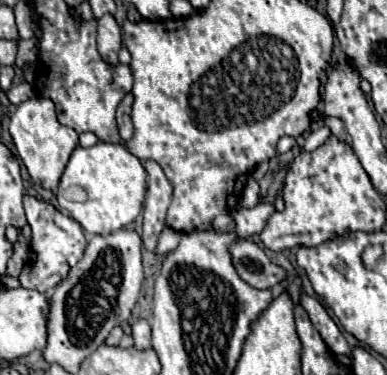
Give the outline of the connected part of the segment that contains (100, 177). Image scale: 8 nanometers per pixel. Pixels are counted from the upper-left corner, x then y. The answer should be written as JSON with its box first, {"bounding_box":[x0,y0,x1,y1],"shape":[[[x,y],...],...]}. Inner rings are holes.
{"bounding_box":[57,142,147,234],"shape":[[[97,142],[91,148],[77,146],[61,176],[57,188],[59,206],[69,210],[89,234],[111,234],[127,228],[143,210],[147,190],[147,174],[143,162],[123,144]]]}

